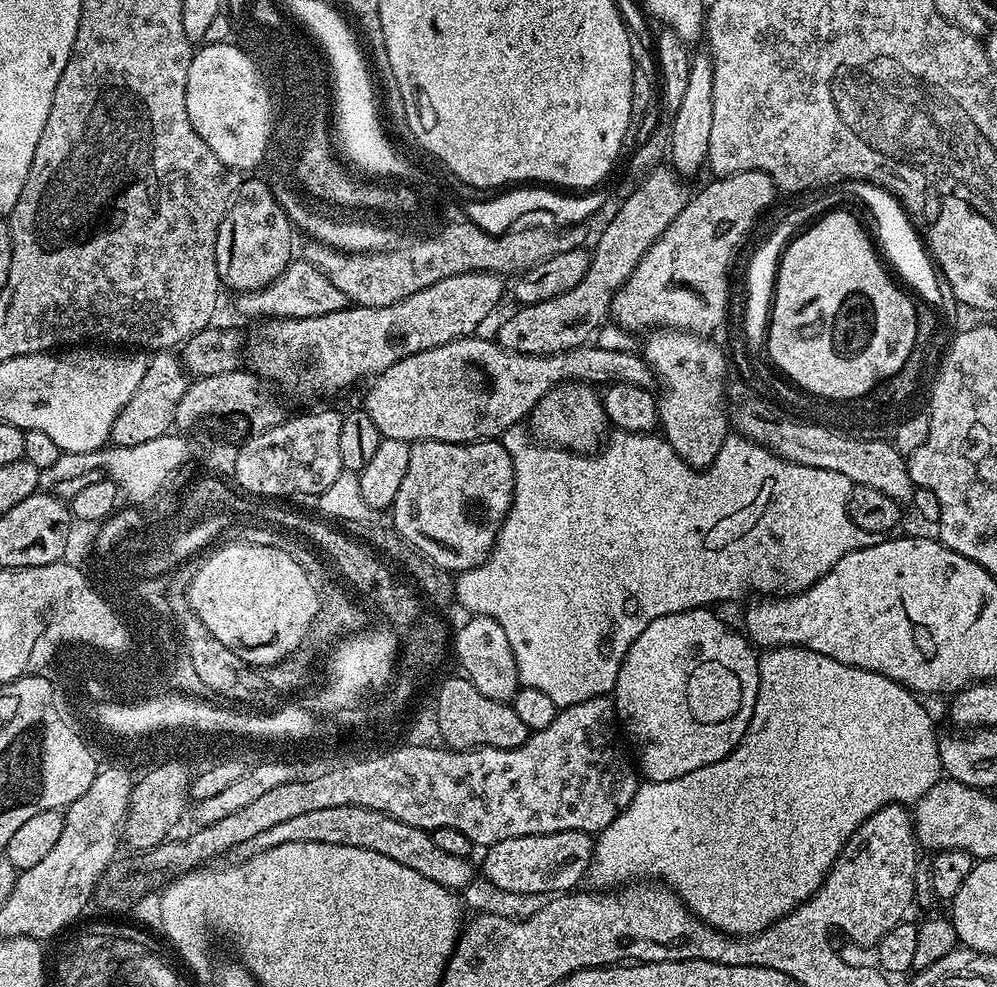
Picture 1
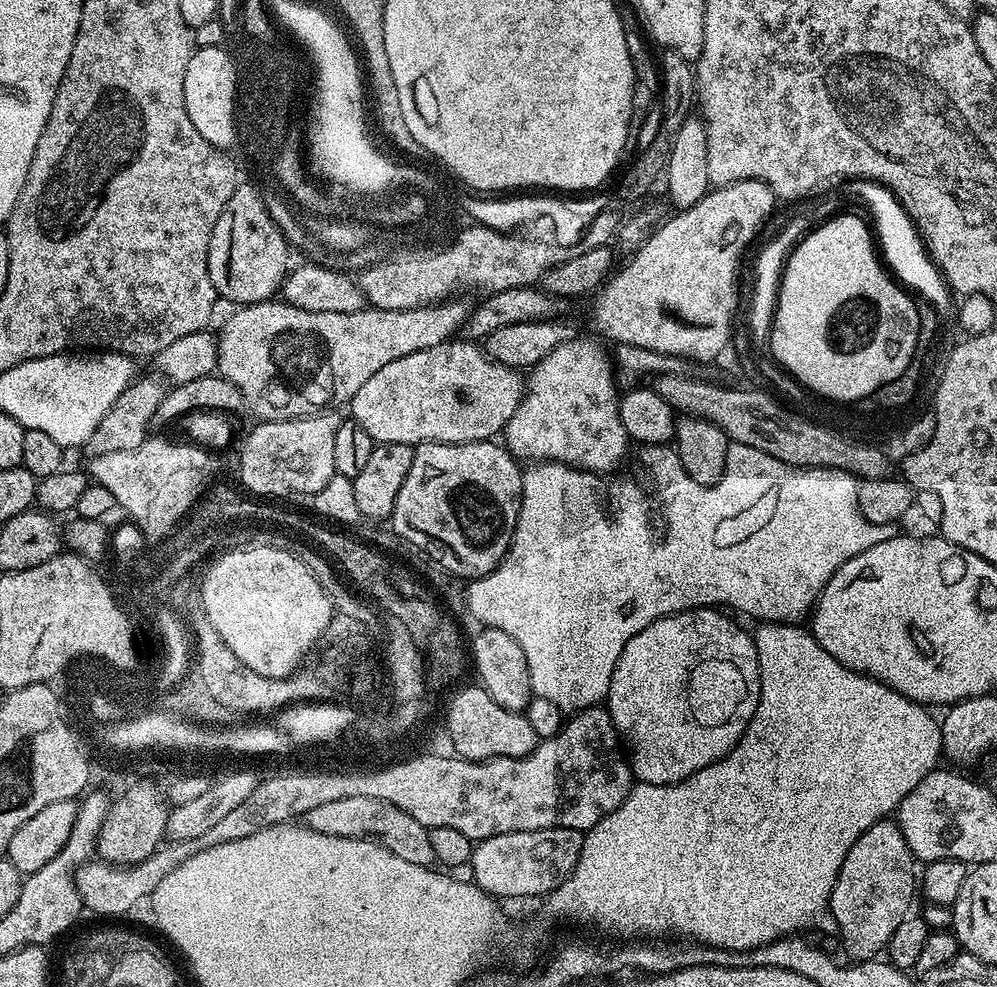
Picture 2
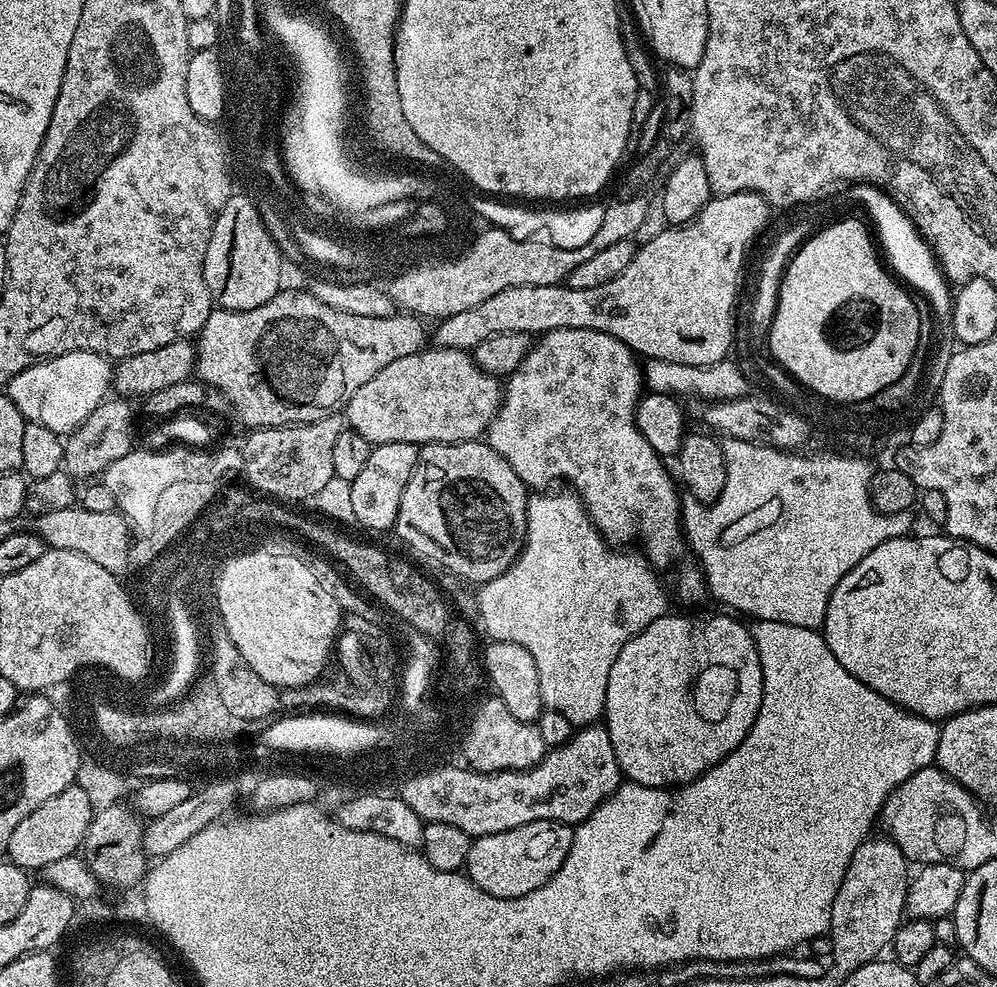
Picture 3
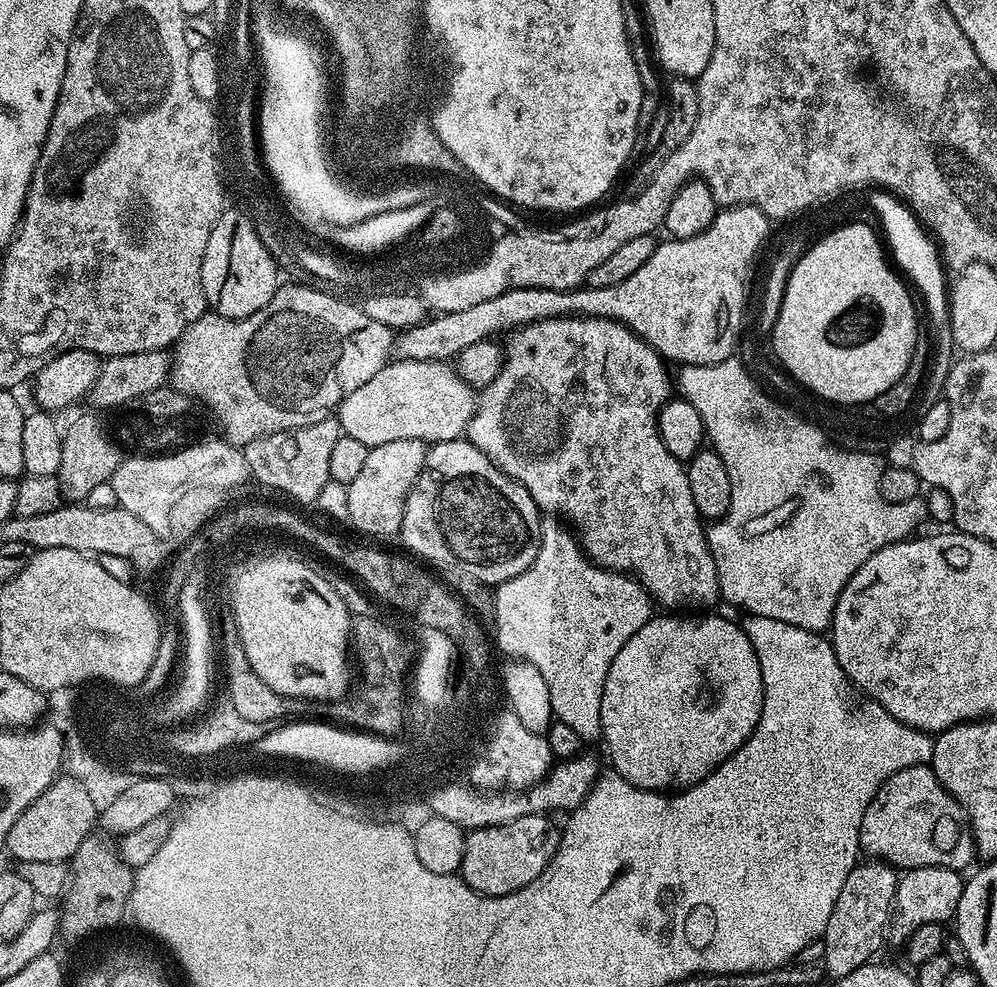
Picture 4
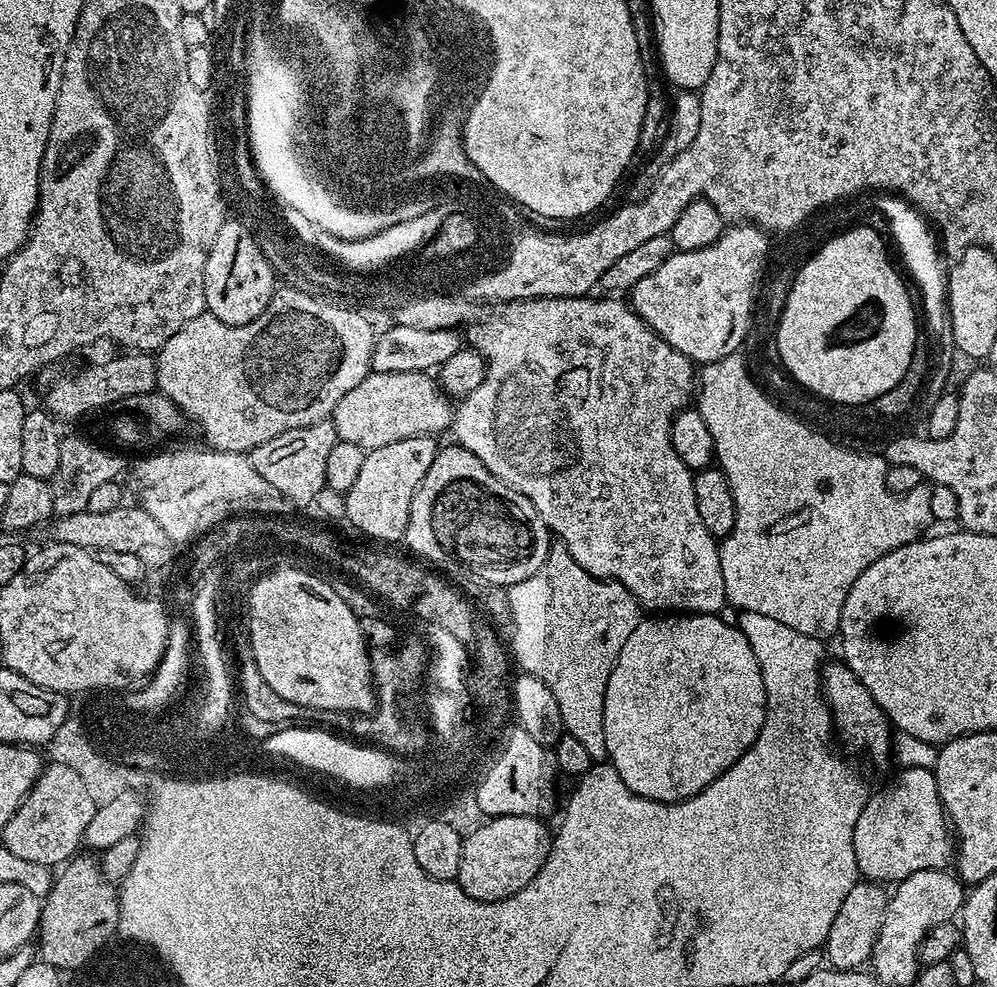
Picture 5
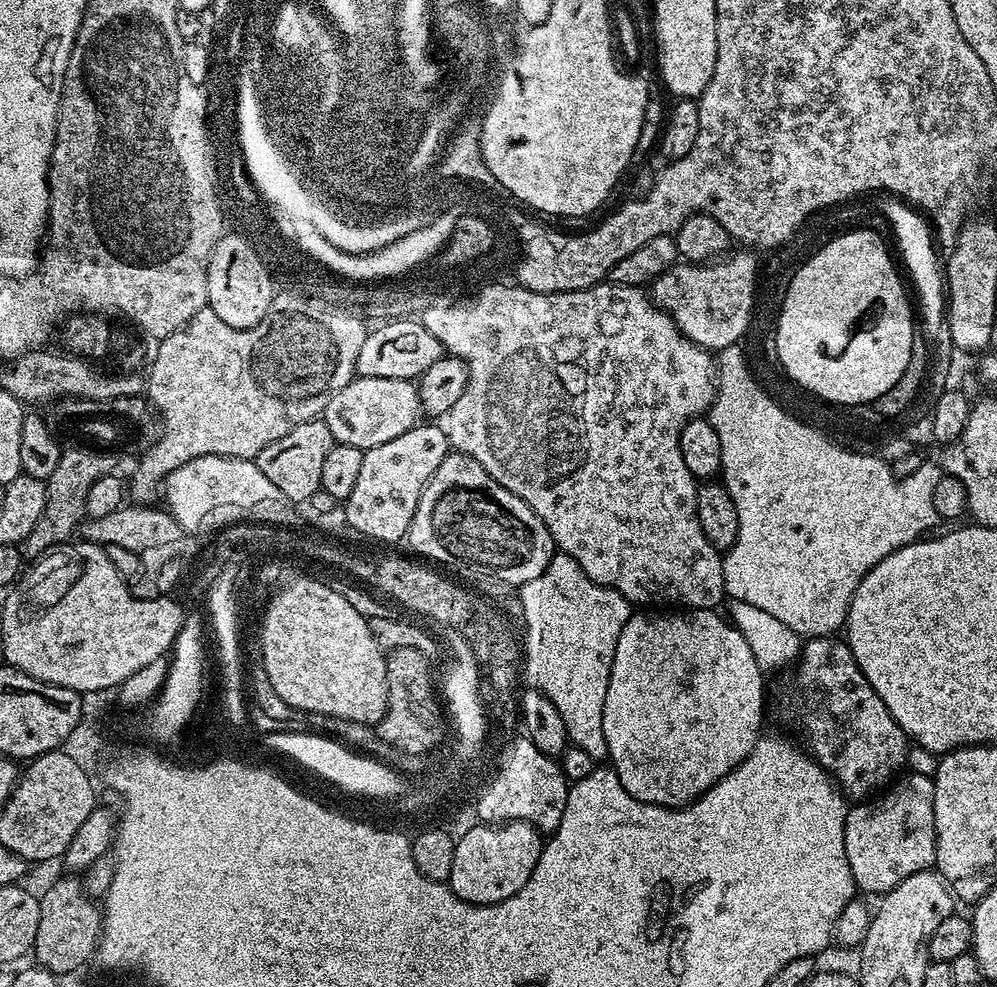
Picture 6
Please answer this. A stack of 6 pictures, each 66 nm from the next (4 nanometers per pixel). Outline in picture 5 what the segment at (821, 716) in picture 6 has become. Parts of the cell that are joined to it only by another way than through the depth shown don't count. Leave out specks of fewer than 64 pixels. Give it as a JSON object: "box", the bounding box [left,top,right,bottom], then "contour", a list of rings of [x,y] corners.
{"box":[820,662,894,760],"contour":[[[831,662],[823,665],[820,674],[820,691],[824,697],[824,701],[828,703],[828,710],[832,713],[832,723],[834,732],[837,737],[840,736],[852,748],[861,748],[866,755],[872,760],[889,759],[890,753],[894,748],[894,728],[890,723],[887,714],[878,706],[878,702],[874,702],[874,698],[870,694],[870,690],[866,690],[866,686],[862,686],[862,682],[858,682],[858,678],[849,668],[842,662]]]}

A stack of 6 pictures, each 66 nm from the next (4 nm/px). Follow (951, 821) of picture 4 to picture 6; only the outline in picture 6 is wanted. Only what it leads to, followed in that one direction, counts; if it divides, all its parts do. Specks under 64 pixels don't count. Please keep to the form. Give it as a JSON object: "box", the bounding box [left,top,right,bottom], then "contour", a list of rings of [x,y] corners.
{"box":[844,774,936,896],"contour":[[[908,774],[905,780],[897,779],[883,794],[867,802],[851,805],[844,823],[844,849],[850,863],[851,876],[857,889],[863,893],[883,896],[898,882],[914,873],[927,871],[936,860],[936,827],[934,826],[934,782],[930,776]]]}

